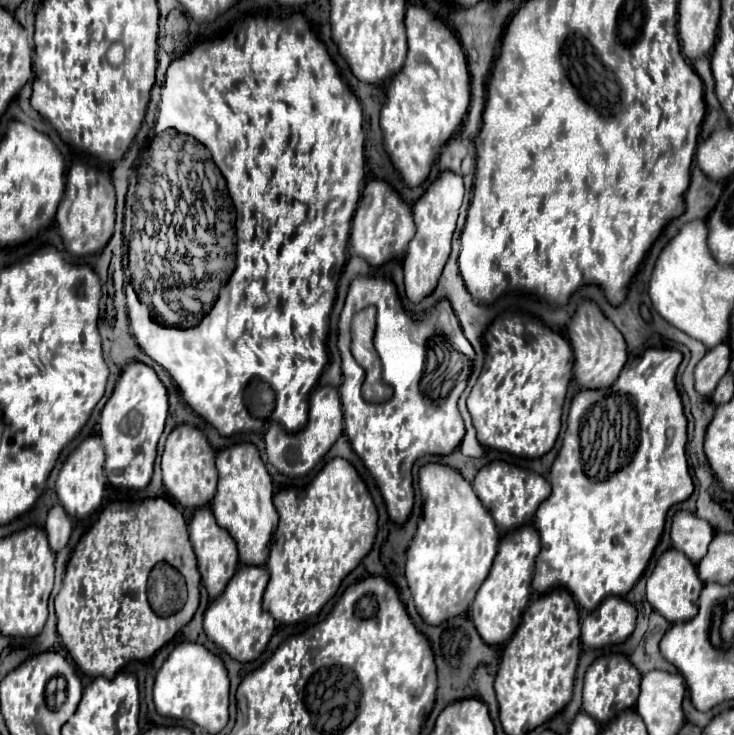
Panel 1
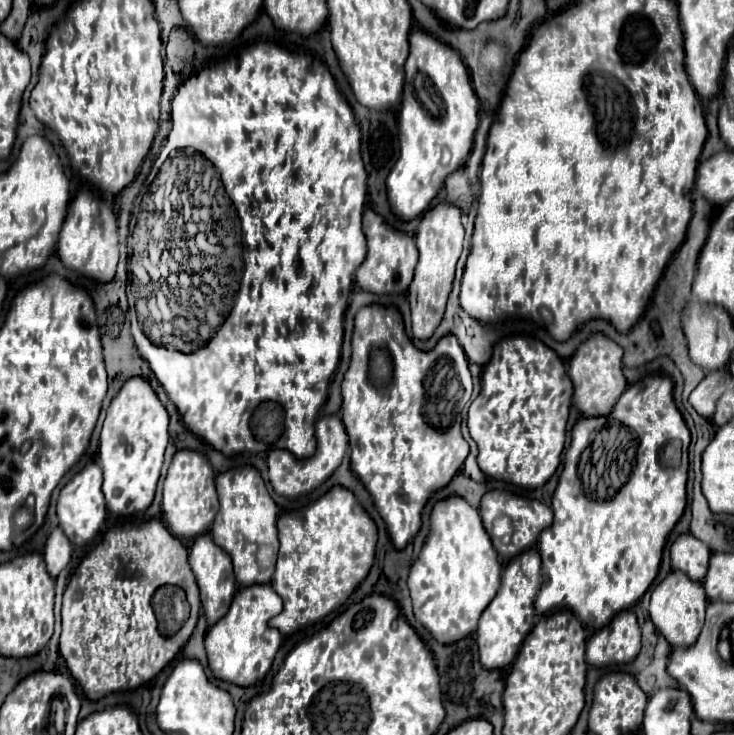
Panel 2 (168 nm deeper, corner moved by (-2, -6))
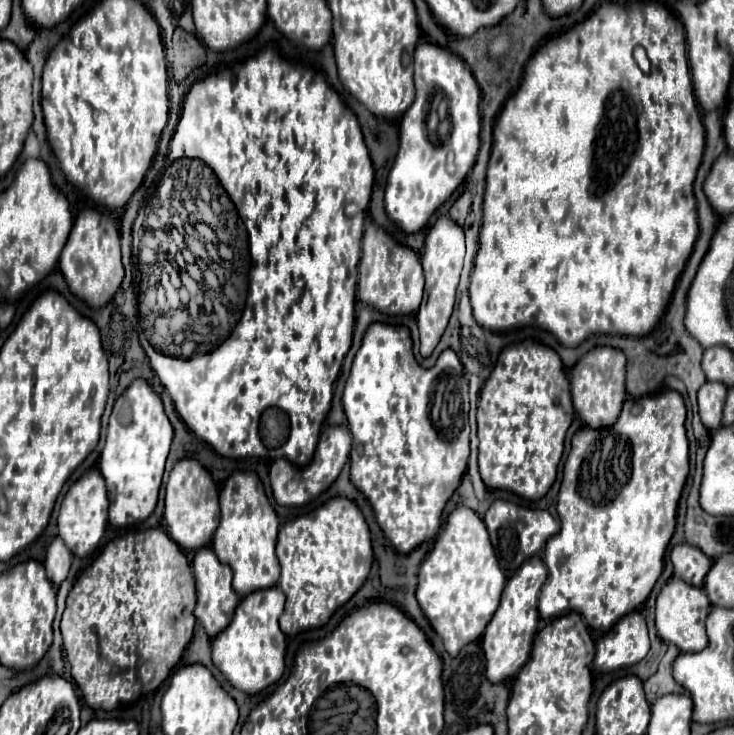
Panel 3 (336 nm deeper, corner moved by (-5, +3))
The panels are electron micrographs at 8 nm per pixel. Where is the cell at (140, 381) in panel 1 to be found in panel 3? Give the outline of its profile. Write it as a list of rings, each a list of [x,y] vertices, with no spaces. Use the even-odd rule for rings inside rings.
[[[133,381],[133,385],[115,401],[107,443],[99,459],[99,473],[103,475],[109,493],[111,525],[127,527],[145,521],[155,511],[171,439],[173,427],[163,411],[161,397],[147,385],[147,381]]]

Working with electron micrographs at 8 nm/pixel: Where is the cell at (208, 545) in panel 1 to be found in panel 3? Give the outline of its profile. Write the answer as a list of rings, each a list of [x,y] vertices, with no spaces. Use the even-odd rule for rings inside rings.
[[[211,547],[199,549],[193,559],[193,575],[195,575],[195,589],[197,589],[197,607],[195,607],[195,617],[201,621],[205,627],[209,639],[213,639],[213,633],[221,633],[225,625],[229,625],[229,617],[233,617],[233,609],[237,607],[237,593],[233,593],[231,579],[233,573],[229,565],[221,565],[211,551]]]

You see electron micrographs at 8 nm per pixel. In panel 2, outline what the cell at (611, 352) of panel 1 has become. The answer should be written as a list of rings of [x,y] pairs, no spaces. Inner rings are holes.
[[[596,332],[586,342],[578,346],[574,356],[568,362],[568,374],[574,384],[574,404],[584,416],[606,416],[610,414],[614,402],[626,390],[628,382],[622,374],[622,348],[606,338],[604,334]]]

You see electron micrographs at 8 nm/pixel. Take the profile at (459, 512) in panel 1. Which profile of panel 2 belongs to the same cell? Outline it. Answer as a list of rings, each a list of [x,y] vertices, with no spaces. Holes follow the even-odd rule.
[[[450,496],[434,504],[430,534],[410,568],[408,588],[418,622],[440,644],[456,642],[476,630],[482,610],[500,588],[502,562],[482,526],[482,518],[462,496]]]

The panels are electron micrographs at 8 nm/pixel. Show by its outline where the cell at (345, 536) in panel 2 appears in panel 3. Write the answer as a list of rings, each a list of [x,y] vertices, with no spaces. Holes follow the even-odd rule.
[[[335,497],[327,501],[323,507],[311,511],[309,515],[287,521],[281,527],[277,539],[277,557],[281,567],[279,589],[287,597],[285,613],[281,615],[279,625],[285,635],[297,635],[301,631],[323,627],[331,619],[331,615],[359,591],[373,563],[371,533],[359,507],[347,497]]]

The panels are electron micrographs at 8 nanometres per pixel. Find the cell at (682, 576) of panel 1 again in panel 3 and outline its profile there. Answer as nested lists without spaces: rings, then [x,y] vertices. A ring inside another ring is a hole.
[[[669,579],[667,585],[661,589],[657,597],[657,609],[655,609],[655,625],[657,633],[665,643],[675,645],[681,653],[697,653],[705,649],[707,645],[707,633],[705,633],[705,619],[711,611],[711,603],[705,597],[703,589],[691,587],[681,579]]]

